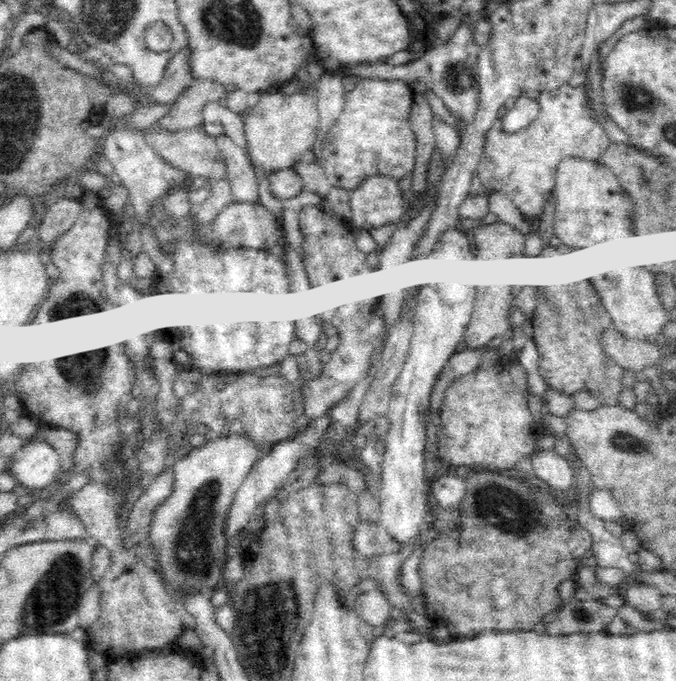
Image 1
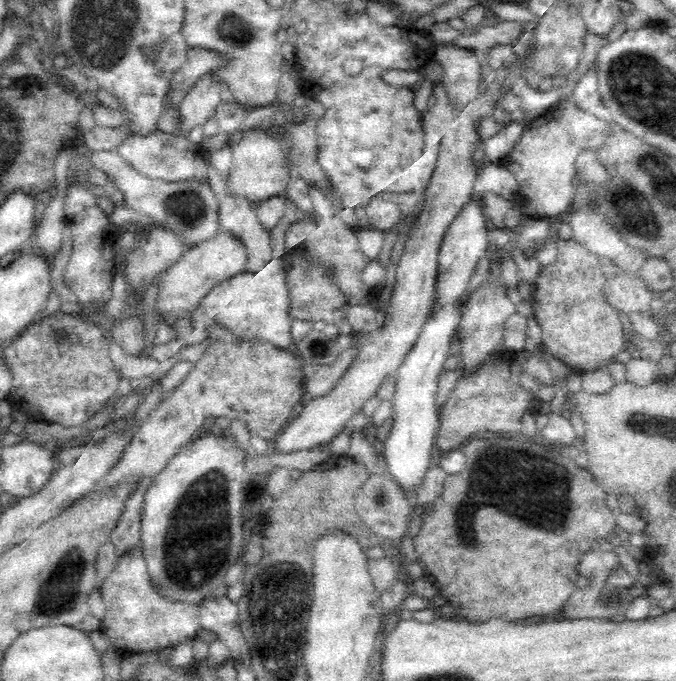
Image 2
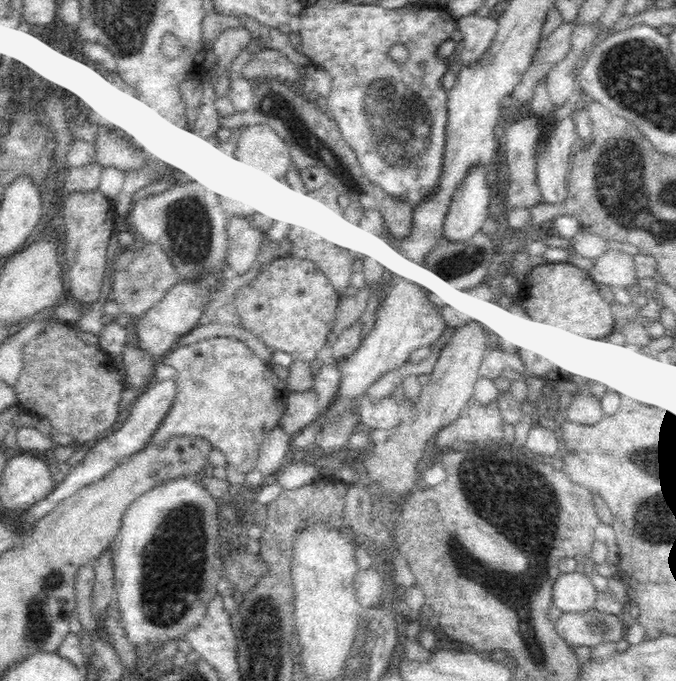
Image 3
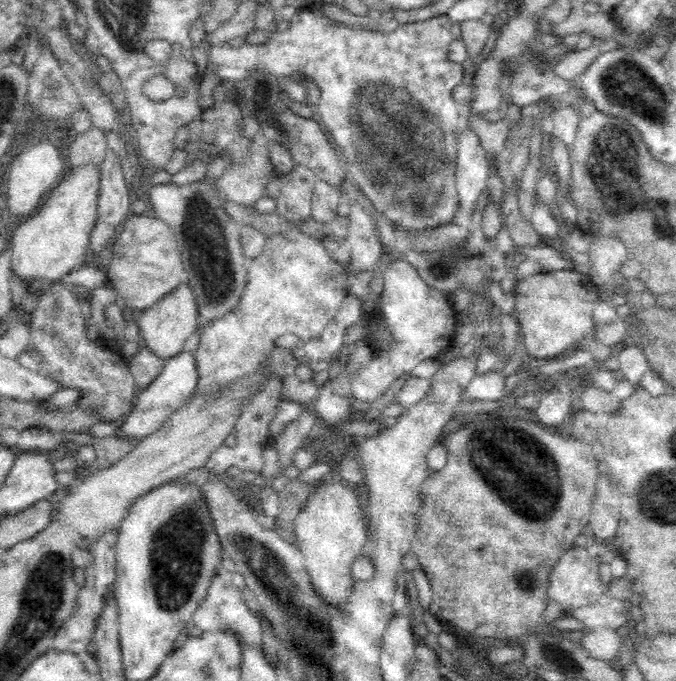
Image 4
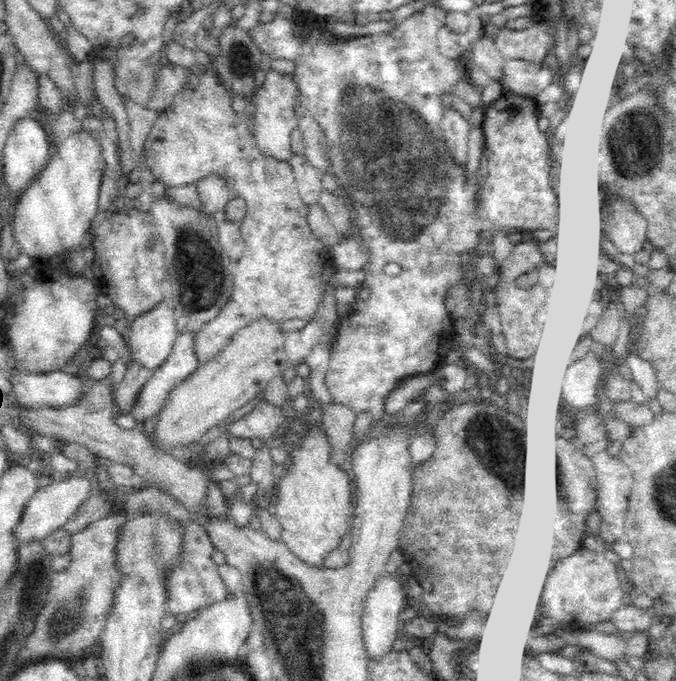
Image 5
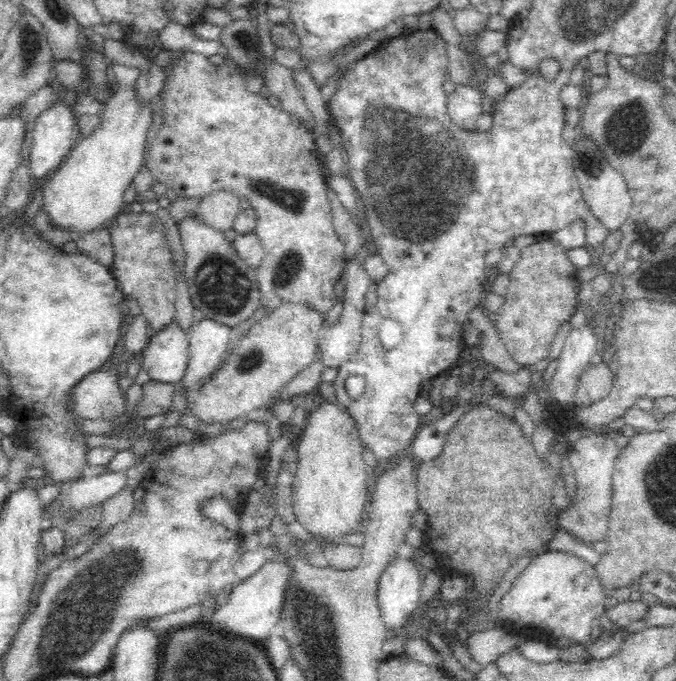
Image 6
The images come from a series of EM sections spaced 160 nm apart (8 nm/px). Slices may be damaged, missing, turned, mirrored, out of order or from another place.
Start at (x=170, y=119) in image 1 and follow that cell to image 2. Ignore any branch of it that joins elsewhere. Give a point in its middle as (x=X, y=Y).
(x=198, y=108)

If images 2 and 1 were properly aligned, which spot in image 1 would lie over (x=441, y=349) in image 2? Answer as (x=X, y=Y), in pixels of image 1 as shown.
(x=433, y=367)

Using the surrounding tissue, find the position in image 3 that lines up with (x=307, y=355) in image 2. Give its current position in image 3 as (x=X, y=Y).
(x=291, y=377)

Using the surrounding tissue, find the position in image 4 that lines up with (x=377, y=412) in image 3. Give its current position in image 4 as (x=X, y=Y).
(x=382, y=402)

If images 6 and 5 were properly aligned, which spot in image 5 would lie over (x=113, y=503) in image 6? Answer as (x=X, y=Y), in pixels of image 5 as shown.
(x=101, y=501)

